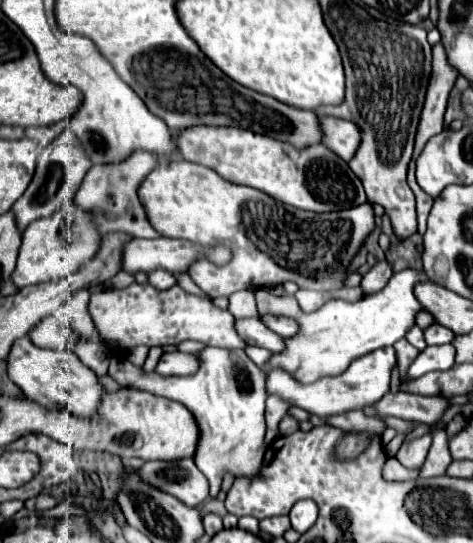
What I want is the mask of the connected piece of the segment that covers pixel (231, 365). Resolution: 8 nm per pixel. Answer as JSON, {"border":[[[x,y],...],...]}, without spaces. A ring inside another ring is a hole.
{"border":[[[211,348],[195,352],[199,368],[189,376],[171,376],[161,378],[159,374],[145,374],[141,368],[133,366],[127,358],[111,358],[109,376],[125,388],[137,388],[151,392],[169,400],[185,404],[197,418],[201,440],[195,454],[197,468],[205,474],[211,486],[211,498],[221,490],[221,476],[225,470],[231,470],[235,476],[253,476],[257,474],[263,454],[265,454],[265,372],[253,364],[253,360],[243,350]]]}

